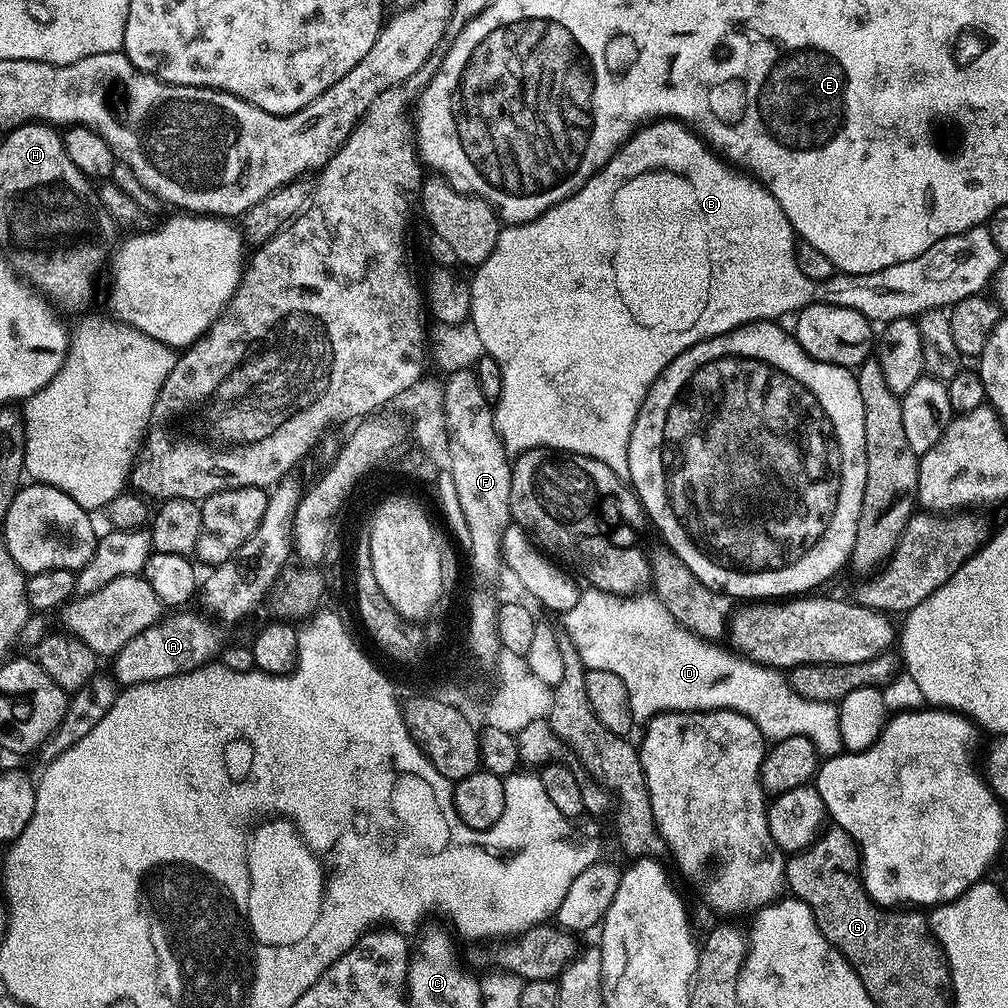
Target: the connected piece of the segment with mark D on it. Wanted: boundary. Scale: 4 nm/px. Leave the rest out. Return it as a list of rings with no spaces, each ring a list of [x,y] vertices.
[[[589,587],[581,591],[578,602],[574,602],[574,606],[562,614],[563,635],[574,642],[574,650],[578,650],[578,658],[582,658],[585,669],[610,670],[610,674],[618,674],[618,678],[622,678],[630,698],[633,721],[647,722],[660,712],[717,712],[725,708],[750,718],[765,741],[775,742],[801,736],[814,744],[821,757],[841,755],[844,743],[842,726],[838,726],[840,709],[836,704],[802,698],[802,694],[792,689],[789,677],[783,671],[756,664],[727,647],[719,648],[719,643],[696,636],[675,620],[657,595],[640,595],[620,595]]]

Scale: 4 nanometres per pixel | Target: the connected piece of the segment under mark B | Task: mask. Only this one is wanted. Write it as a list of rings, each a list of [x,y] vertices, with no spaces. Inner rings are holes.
[[[667,118],[643,125],[573,196],[567,196],[528,224],[501,227],[494,250],[470,276],[470,321],[482,338],[485,353],[492,356],[502,370],[502,394],[495,401],[494,415],[496,429],[500,431],[505,445],[513,449],[516,447],[516,450],[543,446],[577,452],[610,466],[620,480],[627,481],[630,474],[630,434],[634,430],[638,410],[649,386],[658,379],[662,370],[666,370],[666,366],[670,366],[670,362],[674,362],[674,358],[678,358],[678,354],[698,342],[726,334],[743,324],[784,318],[780,316],[787,312],[795,314],[807,306],[804,296],[812,296],[812,287],[806,286],[806,280],[796,280],[799,269],[795,260],[797,245],[798,237],[792,231],[792,223],[774,194],[770,194],[770,190],[759,180],[721,159],[689,125]]]

